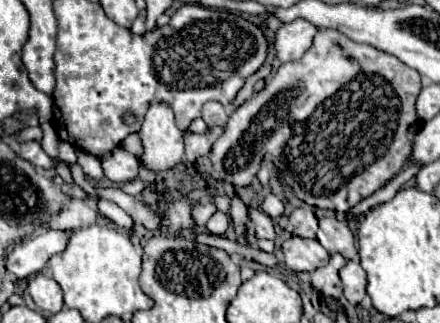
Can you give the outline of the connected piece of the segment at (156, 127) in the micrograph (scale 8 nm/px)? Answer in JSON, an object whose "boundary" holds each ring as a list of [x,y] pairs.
{"boundary":[[[152,103],[138,131],[144,155],[142,163],[152,171],[166,171],[184,157],[184,131],[178,129],[168,103]]]}

